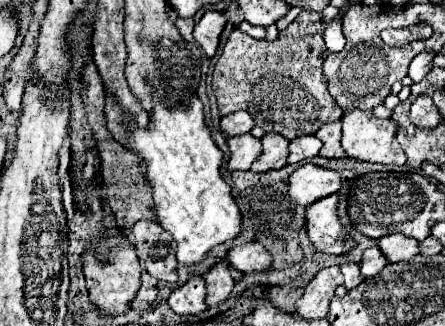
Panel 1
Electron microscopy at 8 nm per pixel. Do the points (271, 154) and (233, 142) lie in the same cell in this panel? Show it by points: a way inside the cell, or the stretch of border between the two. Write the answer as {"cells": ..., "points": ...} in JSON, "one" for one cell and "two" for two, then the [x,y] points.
{"cells":"two","points":[[250,170],[252,163],[260,156],[261,153],[260,139]]}

